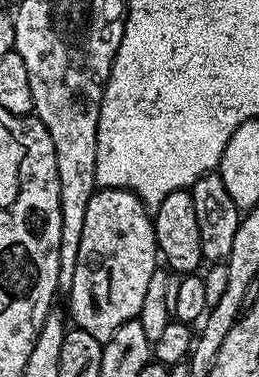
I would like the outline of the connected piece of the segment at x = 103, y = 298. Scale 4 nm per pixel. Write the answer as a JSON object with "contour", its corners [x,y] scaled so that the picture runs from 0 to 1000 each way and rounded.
{"contour":[[[459,496],[367,504],[324,562],[324,618],[309,629],[293,724],[278,724],[278,767],[263,777],[282,865],[355,883],[394,912],[421,905],[463,862],[533,844],[587,724],[614,708],[595,584],[544,523]]]}

